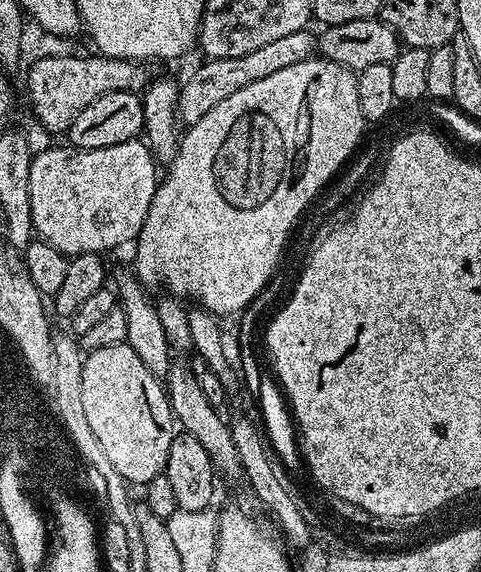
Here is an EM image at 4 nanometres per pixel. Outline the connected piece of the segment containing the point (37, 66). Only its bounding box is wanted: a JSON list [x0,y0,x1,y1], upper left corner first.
[29,56,151,134]

